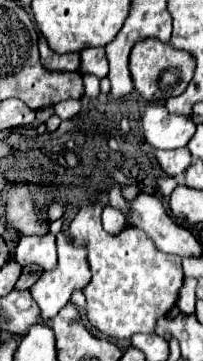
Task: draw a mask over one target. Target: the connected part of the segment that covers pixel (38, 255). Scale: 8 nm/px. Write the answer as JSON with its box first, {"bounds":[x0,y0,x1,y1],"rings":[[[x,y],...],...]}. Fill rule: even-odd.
{"bounds":[17,219,63,271],"rings":[[[63,219],[51,222],[47,235],[23,235],[17,241],[17,263],[19,265],[37,264],[43,271],[57,267],[56,235],[62,230]],[[55,253],[55,255],[45,255]]]}

